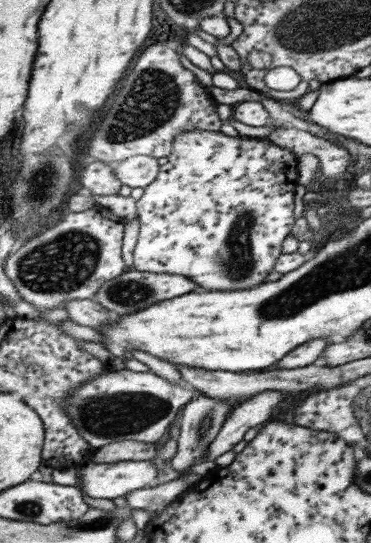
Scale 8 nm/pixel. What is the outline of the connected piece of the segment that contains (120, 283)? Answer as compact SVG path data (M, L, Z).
M126 269L116 278L102 282L93 300L111 311L112 314L124 316L124 314L134 314L138 310L144 310L156 302L182 296L182 294L188 294L194 290L197 290L196 283L182 275L138 272L134 269Z

